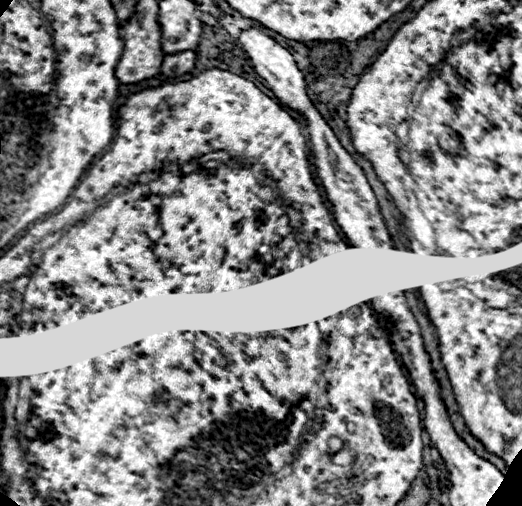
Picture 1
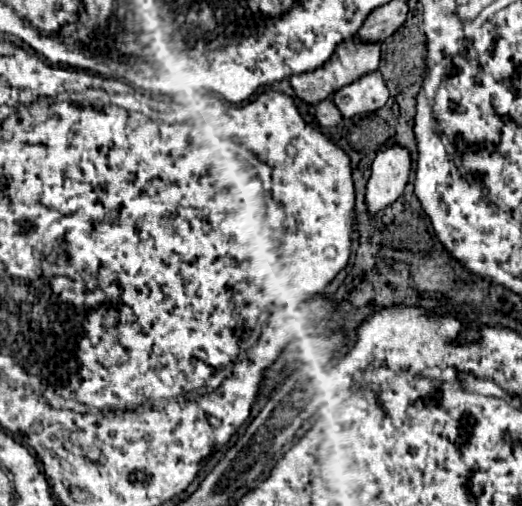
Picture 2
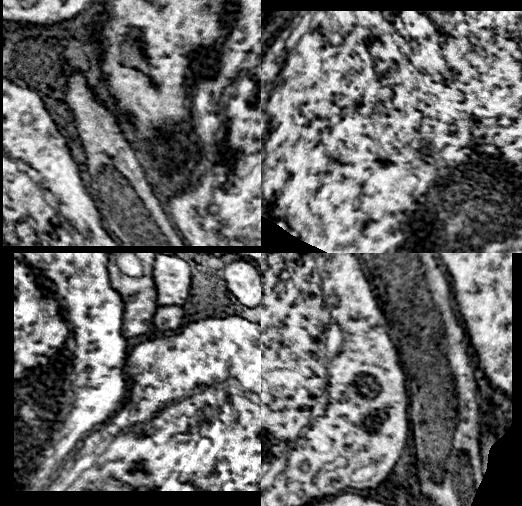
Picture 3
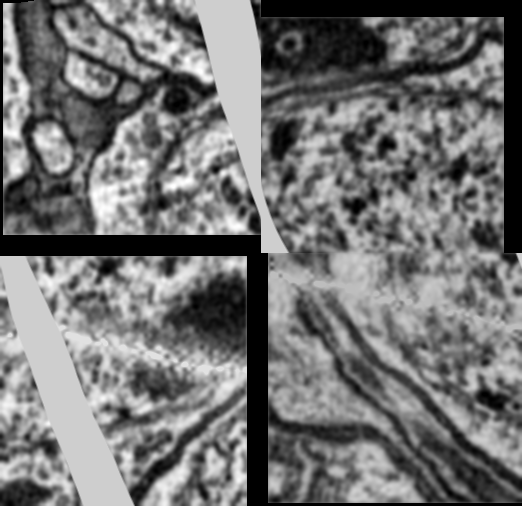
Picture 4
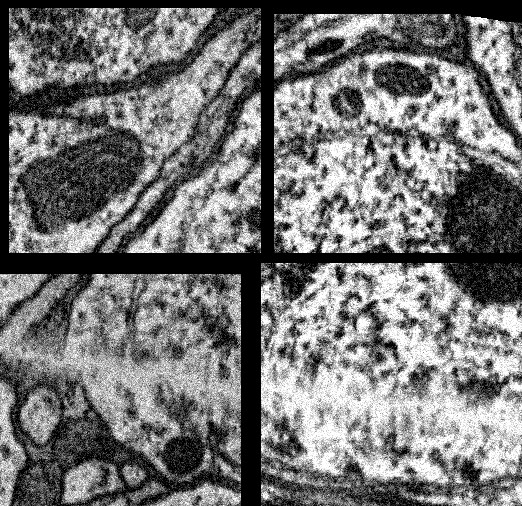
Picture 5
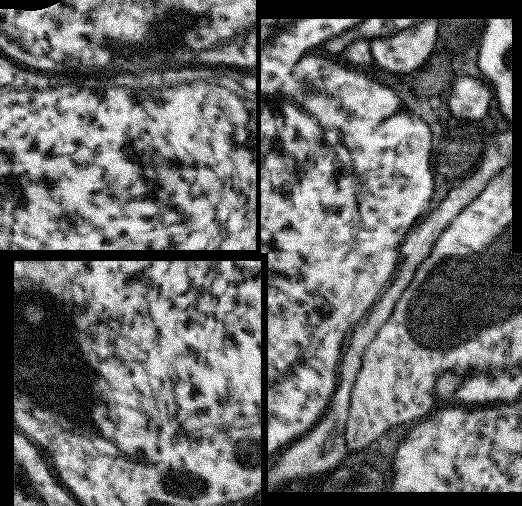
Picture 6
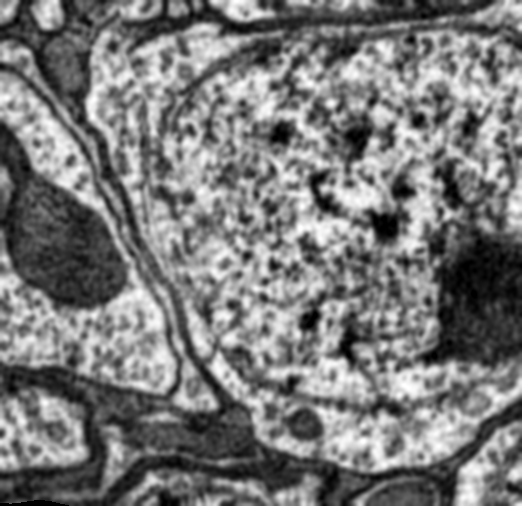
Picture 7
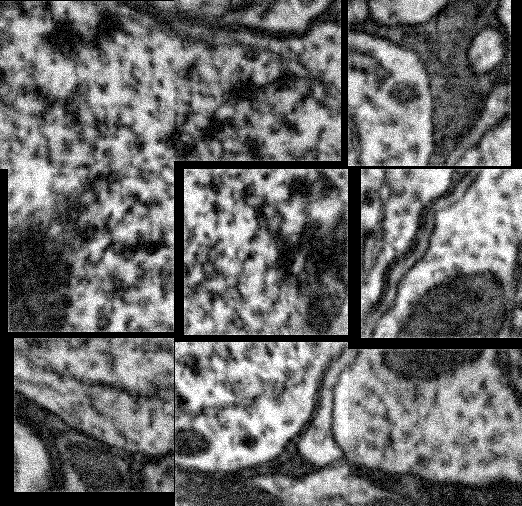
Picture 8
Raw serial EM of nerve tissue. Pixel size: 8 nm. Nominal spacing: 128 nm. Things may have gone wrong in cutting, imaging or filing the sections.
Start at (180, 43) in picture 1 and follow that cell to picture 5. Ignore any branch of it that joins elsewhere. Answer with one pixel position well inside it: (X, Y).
(93, 476)

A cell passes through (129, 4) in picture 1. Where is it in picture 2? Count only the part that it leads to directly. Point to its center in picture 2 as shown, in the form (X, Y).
(384, 21)

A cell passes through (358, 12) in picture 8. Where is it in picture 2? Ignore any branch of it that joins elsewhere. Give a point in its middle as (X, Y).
(329, 116)

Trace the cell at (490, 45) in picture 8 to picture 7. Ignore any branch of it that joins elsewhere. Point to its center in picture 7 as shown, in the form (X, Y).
(46, 9)

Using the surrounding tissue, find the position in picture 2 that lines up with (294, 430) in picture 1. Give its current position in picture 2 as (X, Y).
(97, 380)

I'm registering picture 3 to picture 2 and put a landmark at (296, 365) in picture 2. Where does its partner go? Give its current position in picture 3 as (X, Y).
(98, 210)

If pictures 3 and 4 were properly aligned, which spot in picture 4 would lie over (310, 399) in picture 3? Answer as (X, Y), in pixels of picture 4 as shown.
(22, 426)

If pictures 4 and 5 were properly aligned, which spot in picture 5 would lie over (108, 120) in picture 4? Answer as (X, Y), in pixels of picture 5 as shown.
(112, 430)

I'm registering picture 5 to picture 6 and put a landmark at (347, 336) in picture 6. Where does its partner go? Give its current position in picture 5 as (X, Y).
(208, 158)

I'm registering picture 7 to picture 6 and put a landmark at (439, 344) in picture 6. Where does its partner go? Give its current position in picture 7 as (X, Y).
(86, 302)

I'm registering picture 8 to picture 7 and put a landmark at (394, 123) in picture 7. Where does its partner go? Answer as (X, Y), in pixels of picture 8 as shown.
(140, 121)

